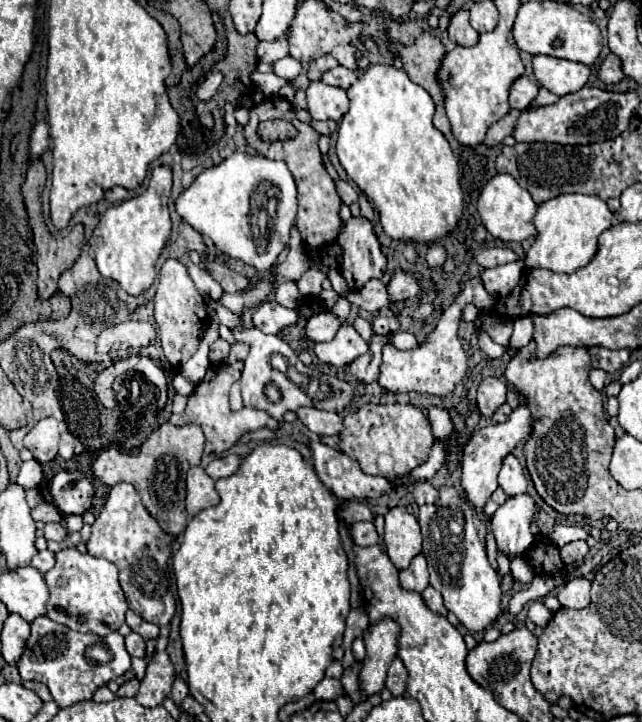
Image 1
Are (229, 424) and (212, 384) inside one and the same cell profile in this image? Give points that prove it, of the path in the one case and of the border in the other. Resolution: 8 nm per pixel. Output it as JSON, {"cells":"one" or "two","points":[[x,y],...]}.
{"cells":"one","points":[[214,405]]}

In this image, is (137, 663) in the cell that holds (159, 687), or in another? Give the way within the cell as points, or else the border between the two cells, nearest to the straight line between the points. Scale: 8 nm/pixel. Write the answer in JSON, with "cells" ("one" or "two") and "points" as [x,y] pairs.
{"cells":"two","points":[[140,681],[144,679],[148,664],[151,663],[152,658],[155,655]]}

